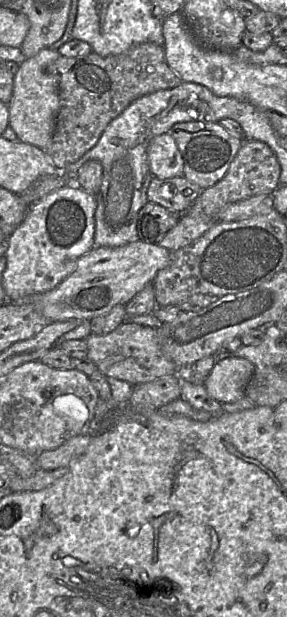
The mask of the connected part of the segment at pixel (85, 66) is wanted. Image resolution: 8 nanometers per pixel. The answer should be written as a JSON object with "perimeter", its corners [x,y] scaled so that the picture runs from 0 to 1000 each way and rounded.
{"perimeter":[[[533,68],[463,73],[429,86],[348,91],[324,83],[282,92],[206,91],[192,100],[206,123],[206,180],[188,214],[157,240],[202,276],[223,276],[310,245],[345,227],[373,203],[474,160],[544,147],[613,141],[631,126],[578,100],[568,75]]]}

